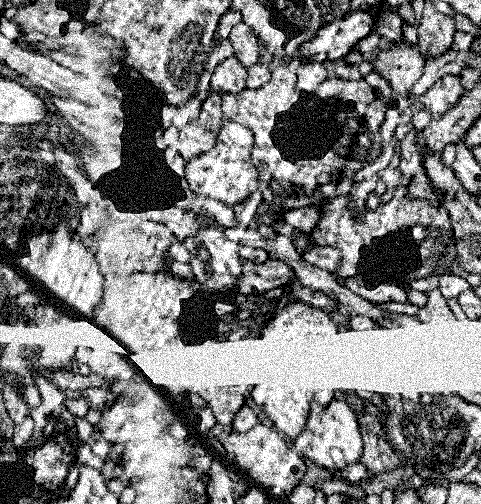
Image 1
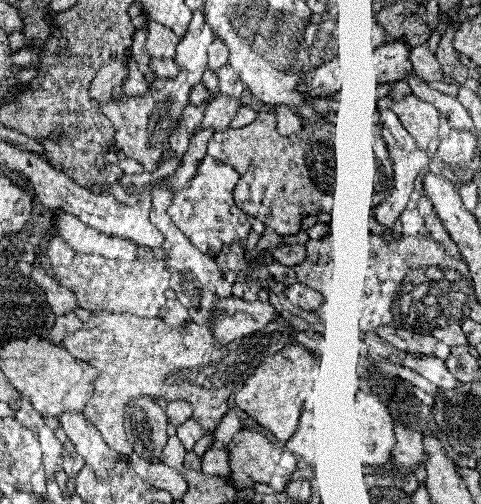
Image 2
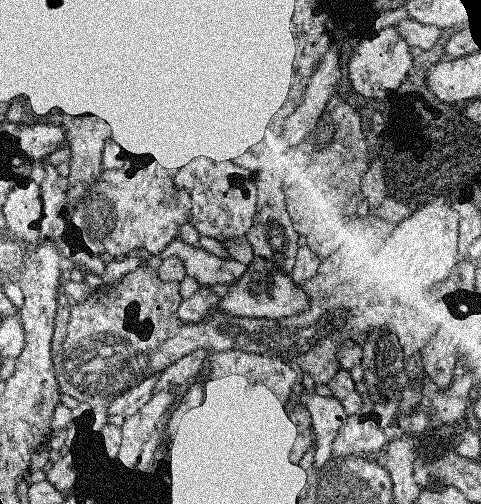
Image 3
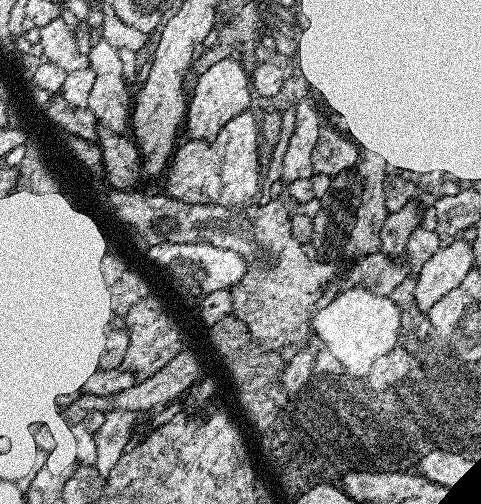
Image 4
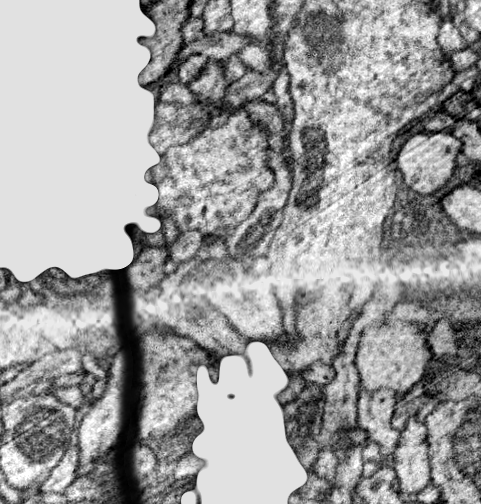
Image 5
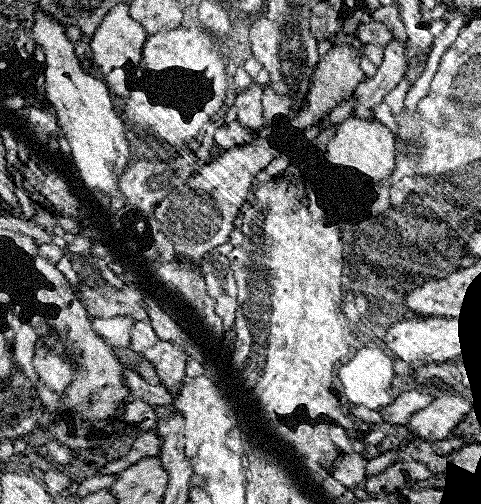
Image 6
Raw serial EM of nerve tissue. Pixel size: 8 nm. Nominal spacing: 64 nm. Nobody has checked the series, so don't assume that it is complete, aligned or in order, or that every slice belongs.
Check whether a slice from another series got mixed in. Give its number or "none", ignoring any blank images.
none

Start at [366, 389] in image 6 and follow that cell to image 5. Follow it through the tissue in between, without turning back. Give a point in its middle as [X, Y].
[427, 160]

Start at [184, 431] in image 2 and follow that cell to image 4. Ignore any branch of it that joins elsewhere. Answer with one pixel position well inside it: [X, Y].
[300, 189]

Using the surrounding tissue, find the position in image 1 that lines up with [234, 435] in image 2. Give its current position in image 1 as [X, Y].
[250, 433]

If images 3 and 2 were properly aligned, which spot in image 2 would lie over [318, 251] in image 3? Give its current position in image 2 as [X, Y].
[159, 310]

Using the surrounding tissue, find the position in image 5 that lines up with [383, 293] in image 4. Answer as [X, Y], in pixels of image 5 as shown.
[388, 390]

